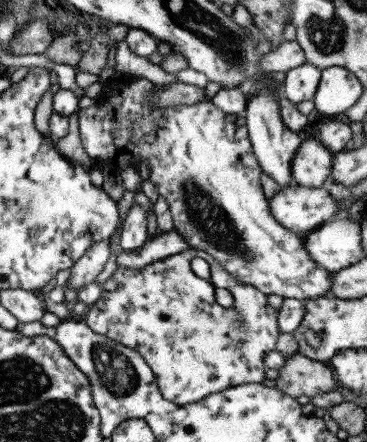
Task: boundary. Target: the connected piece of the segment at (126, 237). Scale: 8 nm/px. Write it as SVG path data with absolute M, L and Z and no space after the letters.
M133 202L132 206L123 222L119 239L119 250L122 252L137 252L149 237L145 210L137 202Z

